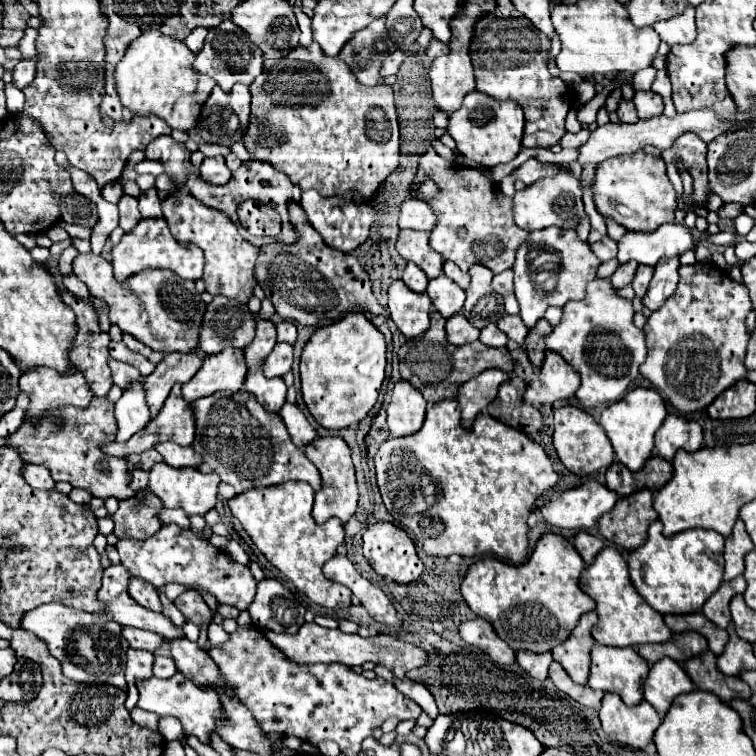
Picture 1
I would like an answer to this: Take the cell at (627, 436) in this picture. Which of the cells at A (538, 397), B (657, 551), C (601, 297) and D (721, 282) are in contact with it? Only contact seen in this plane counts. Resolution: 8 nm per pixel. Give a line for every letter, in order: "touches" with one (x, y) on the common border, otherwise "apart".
A: apart
B: apart
C: touches (618, 399)
D: touches (662, 396)

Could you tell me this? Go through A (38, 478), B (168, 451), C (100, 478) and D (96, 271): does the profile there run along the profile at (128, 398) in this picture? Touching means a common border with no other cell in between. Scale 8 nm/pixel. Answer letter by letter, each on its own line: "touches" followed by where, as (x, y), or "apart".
A: apart
B: apart
C: touches (116, 421)
D: apart

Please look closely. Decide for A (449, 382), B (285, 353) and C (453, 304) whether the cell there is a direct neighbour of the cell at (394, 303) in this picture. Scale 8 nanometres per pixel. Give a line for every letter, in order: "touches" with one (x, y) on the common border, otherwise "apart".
A: touches (427, 330)
B: apart
C: touches (430, 299)

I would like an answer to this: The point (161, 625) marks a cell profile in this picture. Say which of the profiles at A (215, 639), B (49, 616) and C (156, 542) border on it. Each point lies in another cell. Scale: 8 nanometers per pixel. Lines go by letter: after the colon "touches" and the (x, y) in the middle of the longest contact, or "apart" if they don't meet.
A: apart
B: touches (112, 619)
C: touches (126, 570)

